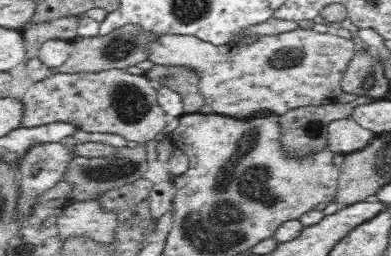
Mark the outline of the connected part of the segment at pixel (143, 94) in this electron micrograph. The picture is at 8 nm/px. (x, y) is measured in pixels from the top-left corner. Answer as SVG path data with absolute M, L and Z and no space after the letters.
M122 69L99 73L56 73L34 84L22 97L22 126L33 128L51 122L73 124L89 133L113 133L143 145L161 133L169 117L157 102L157 85L145 75L133 75Z

